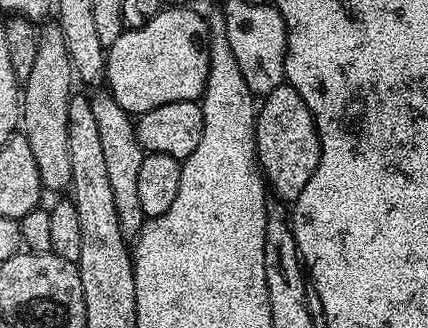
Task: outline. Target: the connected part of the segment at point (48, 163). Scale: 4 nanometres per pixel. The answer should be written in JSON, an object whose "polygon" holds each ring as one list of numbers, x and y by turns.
{"polygon":[[51,25,38,32,39,48,37,58,33,64,33,70,21,87,21,133,29,141,29,150,33,152,33,158,37,160,37,173,41,173,41,181,48,192,66,192,71,186,73,177,72,162,69,161,69,105,73,88,73,68,71,58,65,49,65,37,57,25]]}

